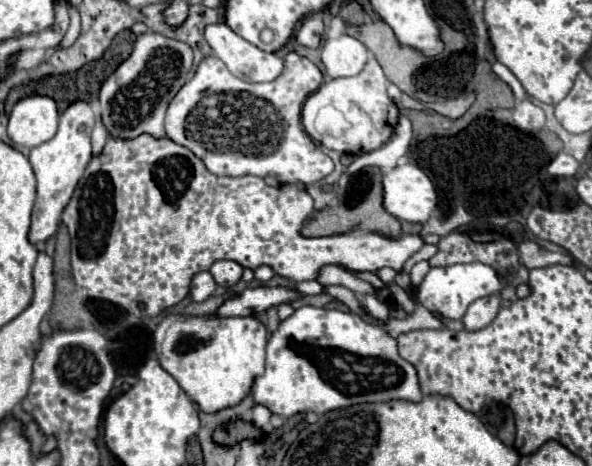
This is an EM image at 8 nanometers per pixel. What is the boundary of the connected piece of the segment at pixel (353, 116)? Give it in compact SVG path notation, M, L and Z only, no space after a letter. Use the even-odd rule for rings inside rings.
M368 56L364 70L352 78L326 80L302 106L302 124L314 142L338 152L364 154L380 148L394 132L398 108L388 96L388 78L376 58Z

